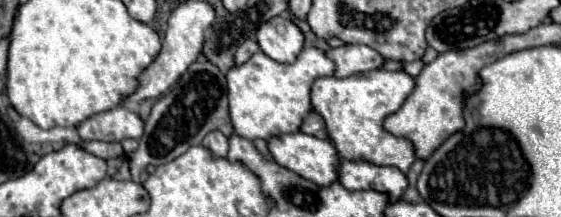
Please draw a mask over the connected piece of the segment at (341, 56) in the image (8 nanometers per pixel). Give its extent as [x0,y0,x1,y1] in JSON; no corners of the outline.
[326,44,382,78]

